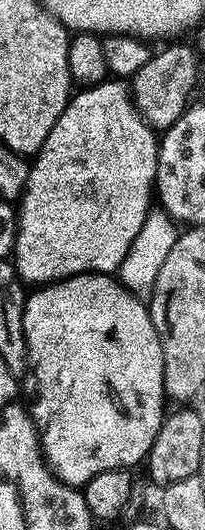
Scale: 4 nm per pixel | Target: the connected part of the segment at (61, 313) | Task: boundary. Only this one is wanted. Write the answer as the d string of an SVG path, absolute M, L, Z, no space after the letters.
M76 274L70 278L60 278L57 282L46 282L38 285L37 290L28 295L25 300L25 311L23 312L23 332L27 340L27 348L29 349L29 368L27 371L27 378L33 381L33 406L31 402L31 413L33 415L33 422L41 435L41 451L45 453L45 460L49 463L50 470L65 482L68 486L75 486L83 488L91 480L91 476L99 476L99 472L107 472L108 470L124 470L126 468L134 468L146 461L149 456L149 449L155 440L155 436L159 432L159 428L165 423L165 415L167 413L167 399L165 397L165 385L163 384L163 344L159 340L159 332L155 328L155 324L149 315L148 305L142 299L136 298L126 286L122 286L116 277L108 274Z

